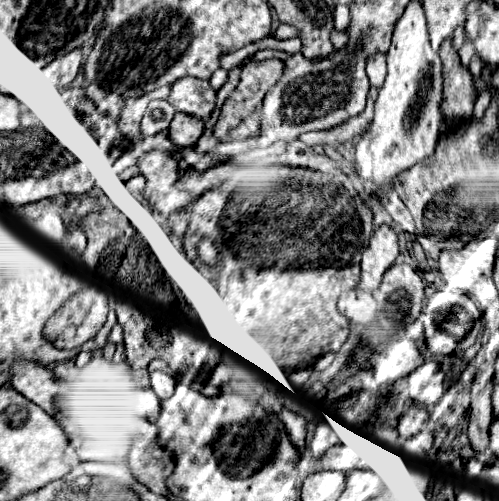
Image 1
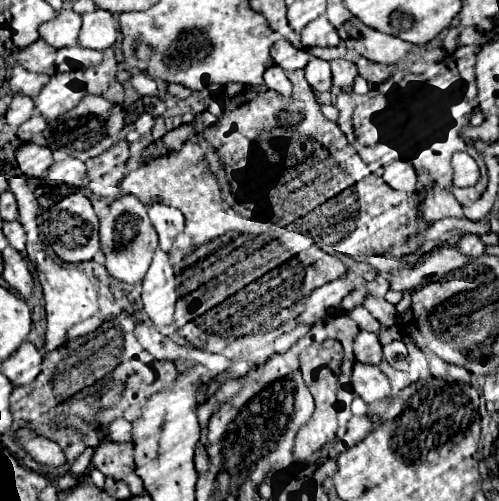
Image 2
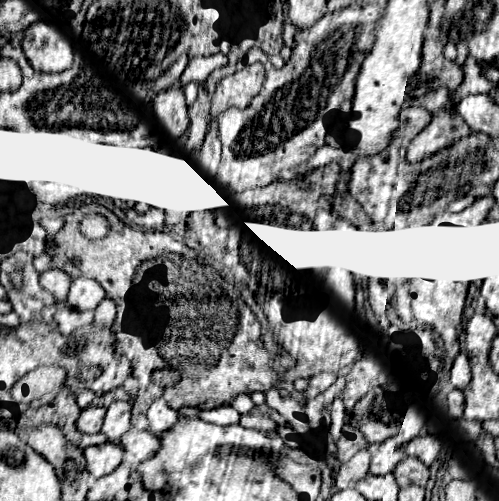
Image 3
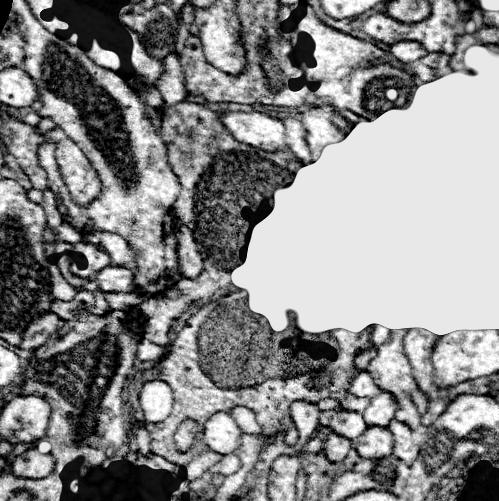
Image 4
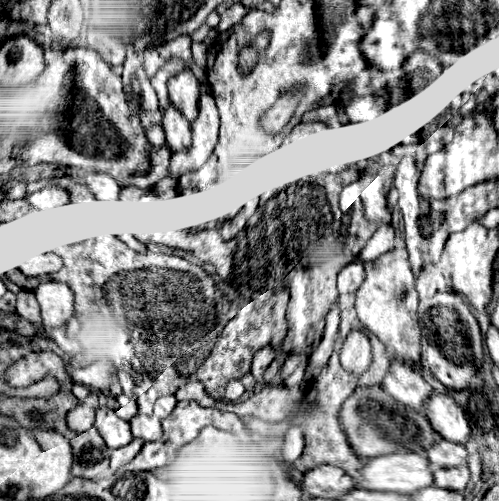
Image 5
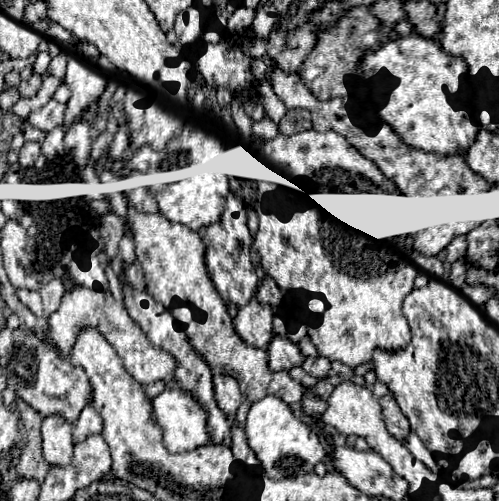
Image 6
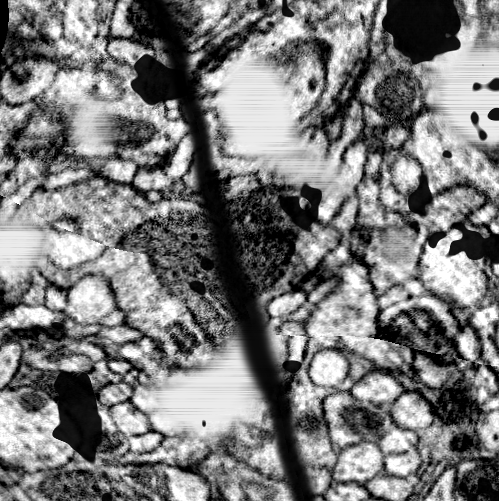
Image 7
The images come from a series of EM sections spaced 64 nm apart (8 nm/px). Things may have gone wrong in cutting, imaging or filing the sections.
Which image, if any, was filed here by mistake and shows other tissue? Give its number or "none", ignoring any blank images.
6

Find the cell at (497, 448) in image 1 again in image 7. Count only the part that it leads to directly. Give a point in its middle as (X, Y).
(494, 428)

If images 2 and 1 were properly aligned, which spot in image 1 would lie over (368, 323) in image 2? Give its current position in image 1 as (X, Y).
(173, 148)

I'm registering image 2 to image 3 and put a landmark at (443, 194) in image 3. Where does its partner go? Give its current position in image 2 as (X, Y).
(86, 346)

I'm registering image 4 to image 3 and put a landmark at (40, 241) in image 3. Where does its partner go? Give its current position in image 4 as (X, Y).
(158, 460)

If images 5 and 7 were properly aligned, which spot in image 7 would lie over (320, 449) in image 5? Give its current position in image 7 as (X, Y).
(304, 446)

